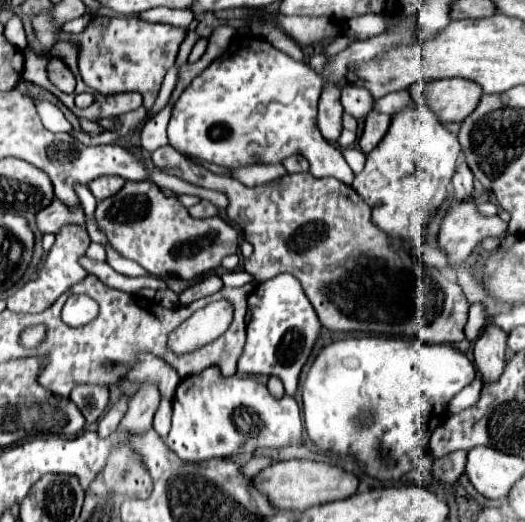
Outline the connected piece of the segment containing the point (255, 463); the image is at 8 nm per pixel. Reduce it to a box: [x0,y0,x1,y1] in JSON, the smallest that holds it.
[242,456,272,476]

